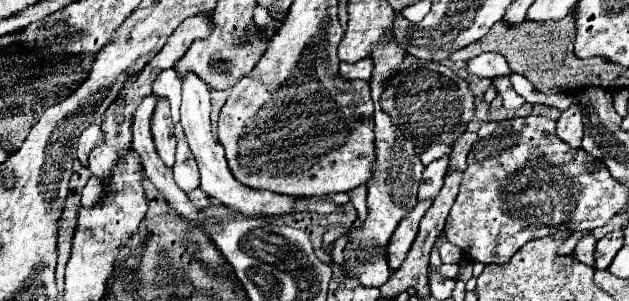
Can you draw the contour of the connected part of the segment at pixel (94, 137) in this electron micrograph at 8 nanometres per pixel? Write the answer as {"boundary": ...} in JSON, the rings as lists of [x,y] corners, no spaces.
{"boundary":[[[90,125],[80,137],[78,137],[78,149],[76,149],[76,155],[78,155],[78,161],[88,167],[88,153],[94,149],[94,145],[98,145],[100,141],[100,127],[98,125]]]}

